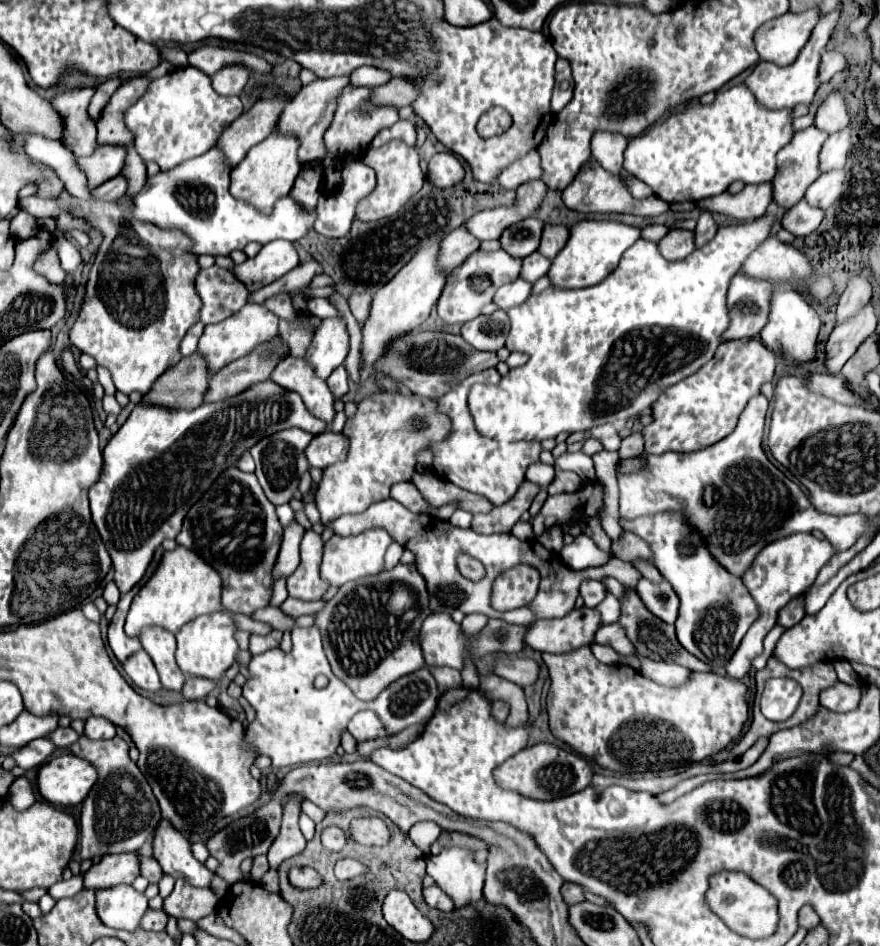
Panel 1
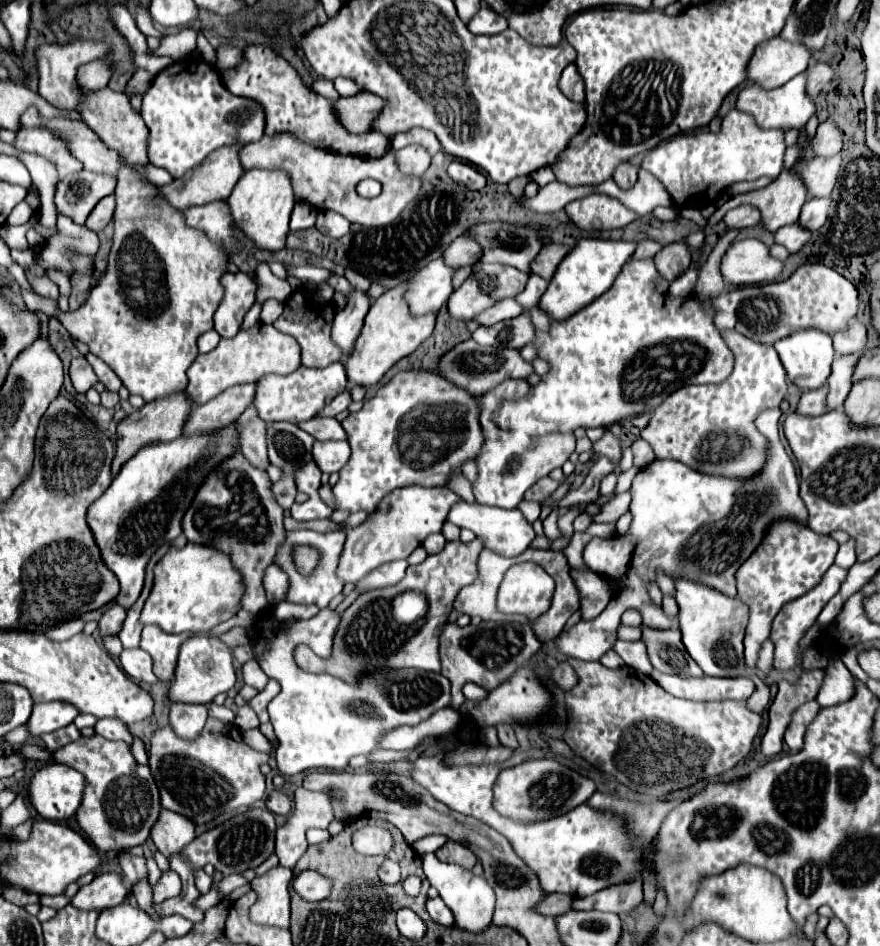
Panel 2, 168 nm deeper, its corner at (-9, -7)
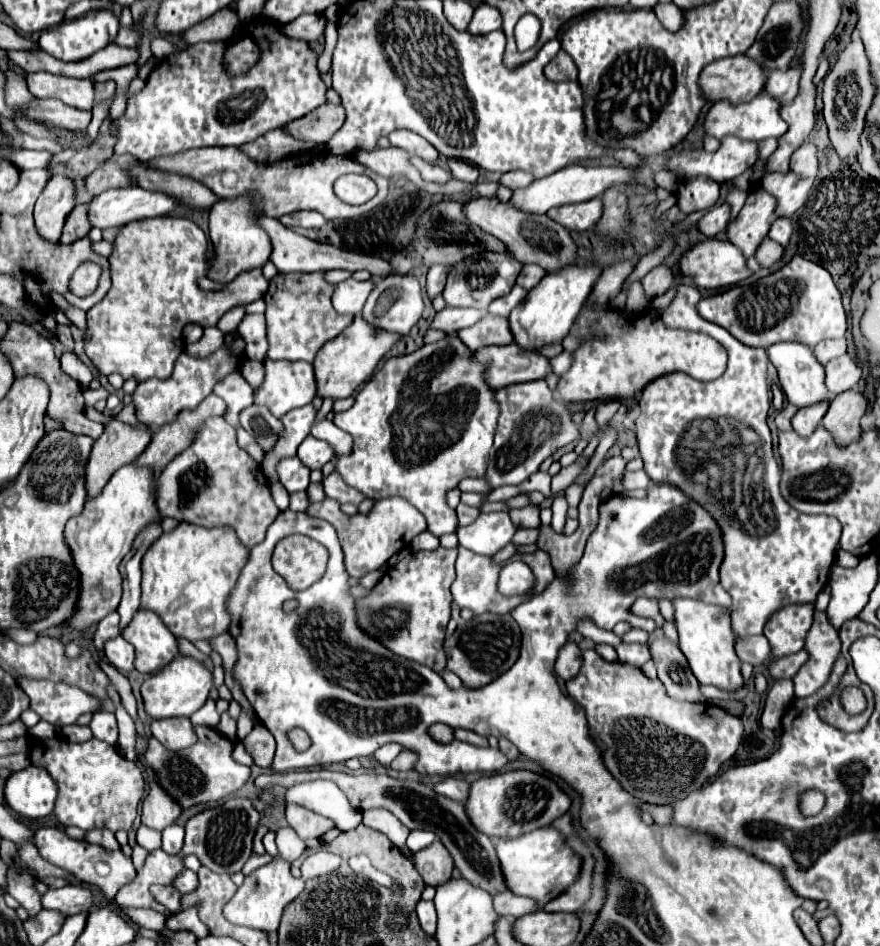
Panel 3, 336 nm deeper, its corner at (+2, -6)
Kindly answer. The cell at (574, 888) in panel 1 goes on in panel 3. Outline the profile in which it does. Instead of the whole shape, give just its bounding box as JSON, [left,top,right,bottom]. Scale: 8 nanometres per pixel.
[493,892,539,918]

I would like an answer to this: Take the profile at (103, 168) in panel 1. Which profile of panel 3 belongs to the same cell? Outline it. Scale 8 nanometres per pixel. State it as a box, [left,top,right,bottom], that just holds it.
[35,174,77,242]

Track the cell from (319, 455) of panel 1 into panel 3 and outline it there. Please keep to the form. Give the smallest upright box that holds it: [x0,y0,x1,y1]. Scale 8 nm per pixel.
[297,436,335,470]

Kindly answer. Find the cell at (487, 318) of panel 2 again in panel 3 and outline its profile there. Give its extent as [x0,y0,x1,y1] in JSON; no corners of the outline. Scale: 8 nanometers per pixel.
[431,308,487,334]

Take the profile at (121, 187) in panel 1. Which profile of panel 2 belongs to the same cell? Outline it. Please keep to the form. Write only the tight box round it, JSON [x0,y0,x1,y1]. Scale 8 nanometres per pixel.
[84,195,114,233]

